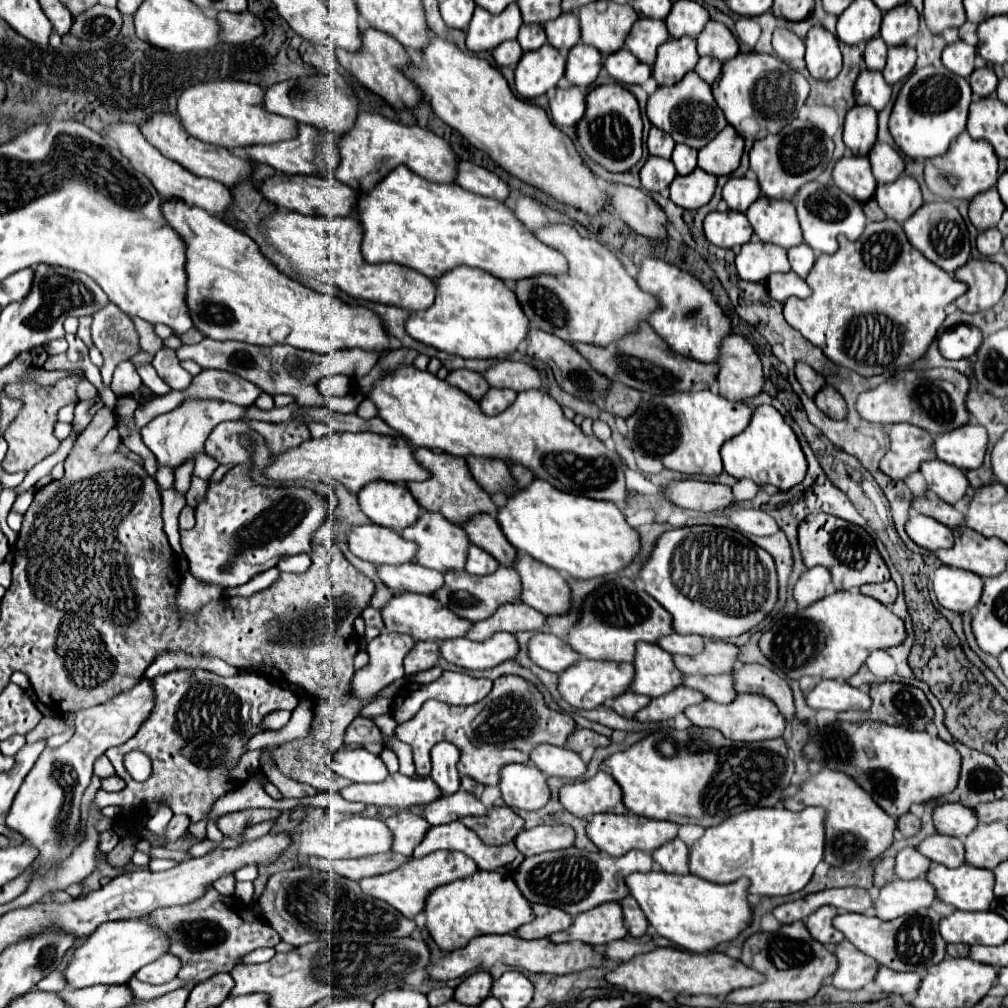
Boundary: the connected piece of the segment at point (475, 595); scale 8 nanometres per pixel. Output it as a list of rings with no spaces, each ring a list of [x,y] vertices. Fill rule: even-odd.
[[[499,566],[493,574],[489,576],[473,576],[463,572],[445,572],[445,582],[439,590],[435,590],[431,596],[439,600],[443,606],[453,610],[457,616],[467,618],[471,622],[483,620],[485,616],[491,616],[497,606],[505,602],[517,602],[519,600],[519,576],[513,568]]]

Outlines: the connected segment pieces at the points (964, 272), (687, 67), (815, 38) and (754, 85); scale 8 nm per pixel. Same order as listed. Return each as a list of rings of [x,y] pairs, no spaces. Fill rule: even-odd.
[[[969,260],[969,264],[955,272],[955,278],[969,286],[969,290],[955,300],[955,306],[967,314],[991,310],[1007,288],[1007,272],[991,260]]]
[[[669,38],[661,48],[657,48],[657,62],[653,64],[653,78],[659,86],[673,86],[677,84],[687,72],[695,68],[699,60],[695,38]]]
[[[813,26],[805,38],[807,70],[817,80],[833,80],[841,70],[841,50],[837,38],[823,26]]]
[[[737,54],[723,64],[721,76],[713,82],[713,96],[723,110],[727,122],[737,128],[743,138],[759,140],[773,132],[779,132],[789,120],[793,120],[809,94],[807,80],[791,70],[783,60],[771,54]]]

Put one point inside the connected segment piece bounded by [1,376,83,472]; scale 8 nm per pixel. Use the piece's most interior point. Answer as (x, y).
(30, 437)

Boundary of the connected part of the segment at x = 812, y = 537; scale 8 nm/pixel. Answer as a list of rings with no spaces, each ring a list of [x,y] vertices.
[[[817,512],[809,514],[799,524],[799,550],[803,556],[803,564],[807,568],[813,566],[829,568],[835,590],[849,590],[849,588],[859,588],[863,584],[889,580],[889,570],[881,554],[877,552],[873,538],[869,542],[869,534],[861,526],[841,518],[829,514],[817,514]]]

